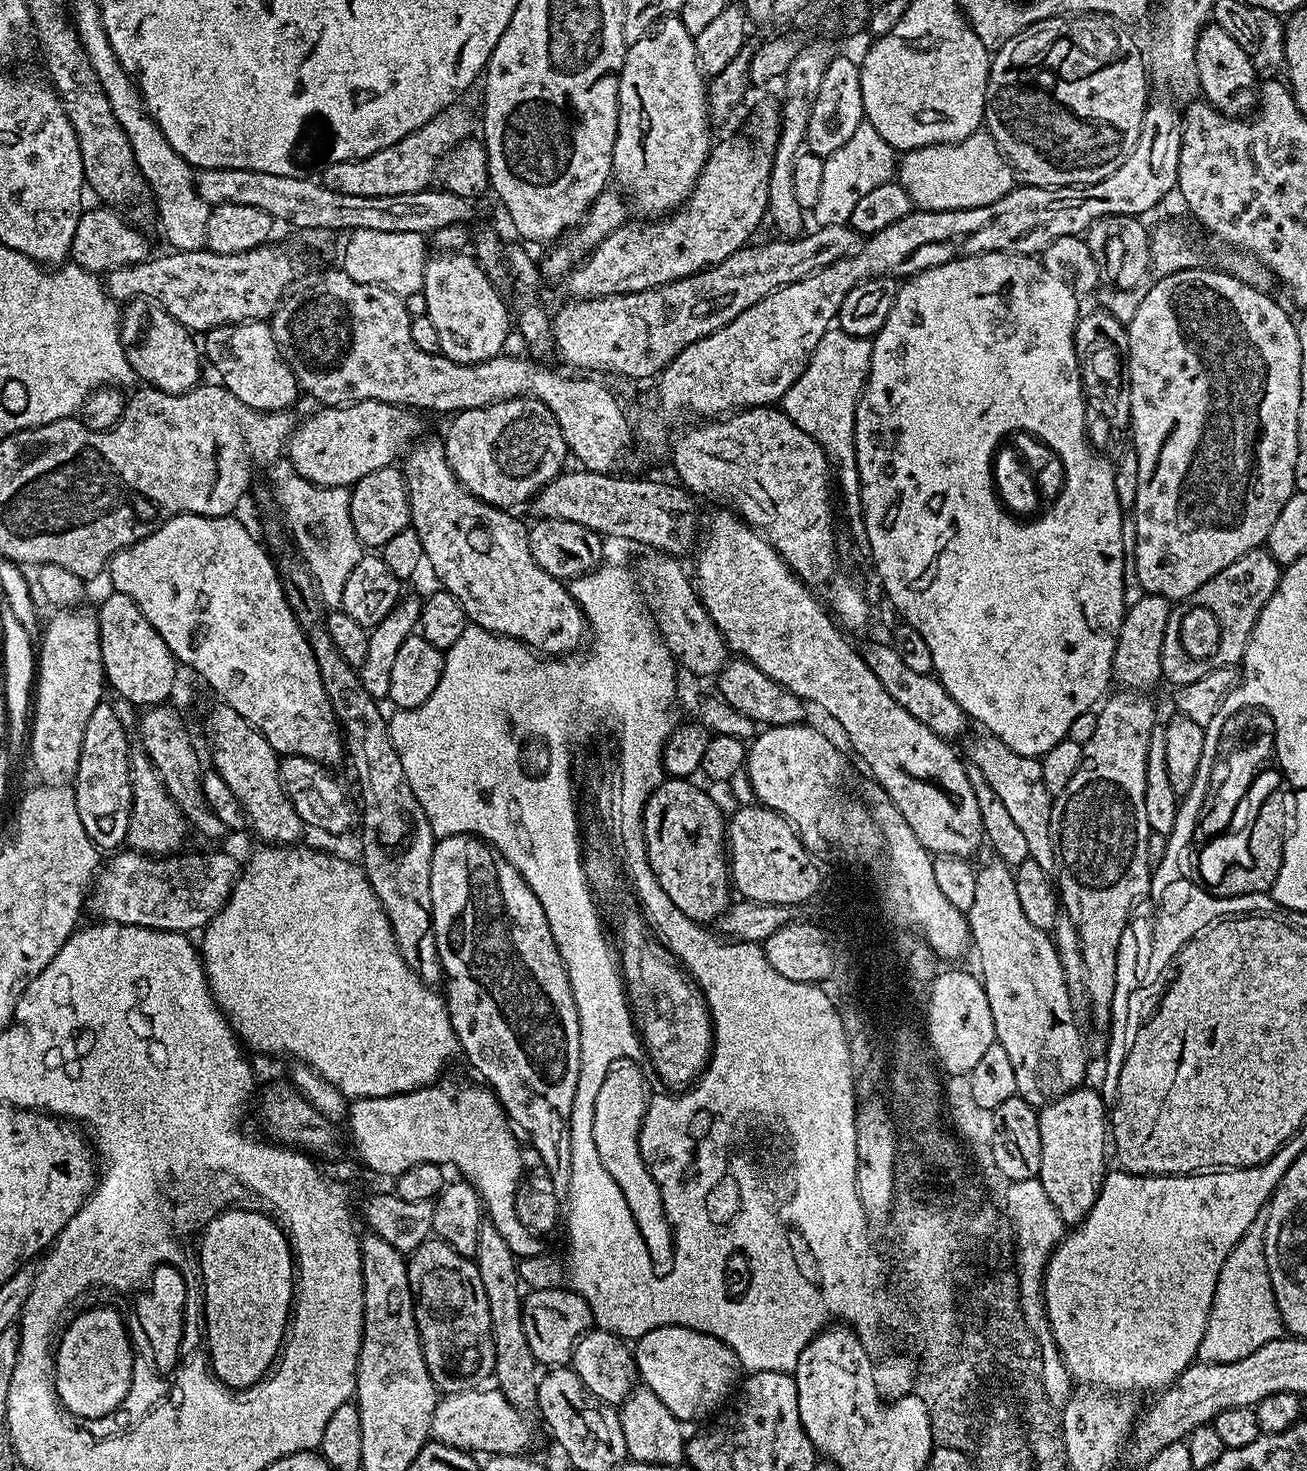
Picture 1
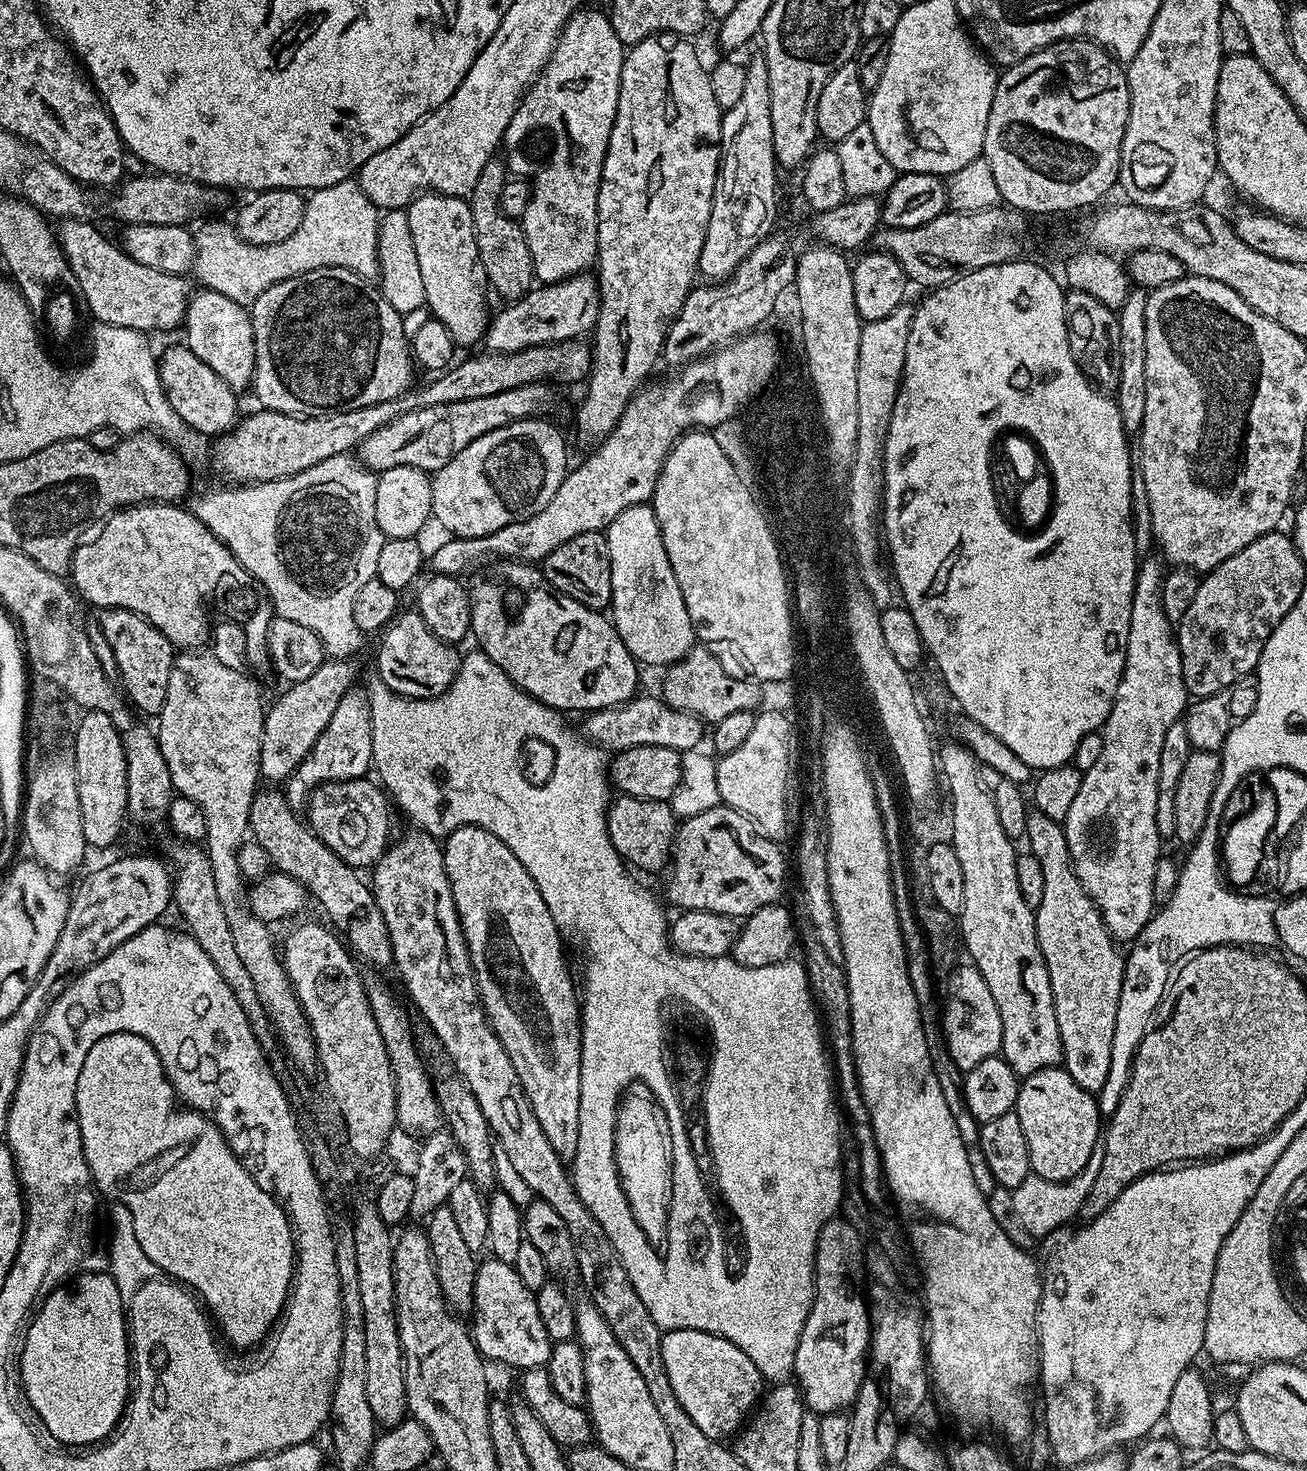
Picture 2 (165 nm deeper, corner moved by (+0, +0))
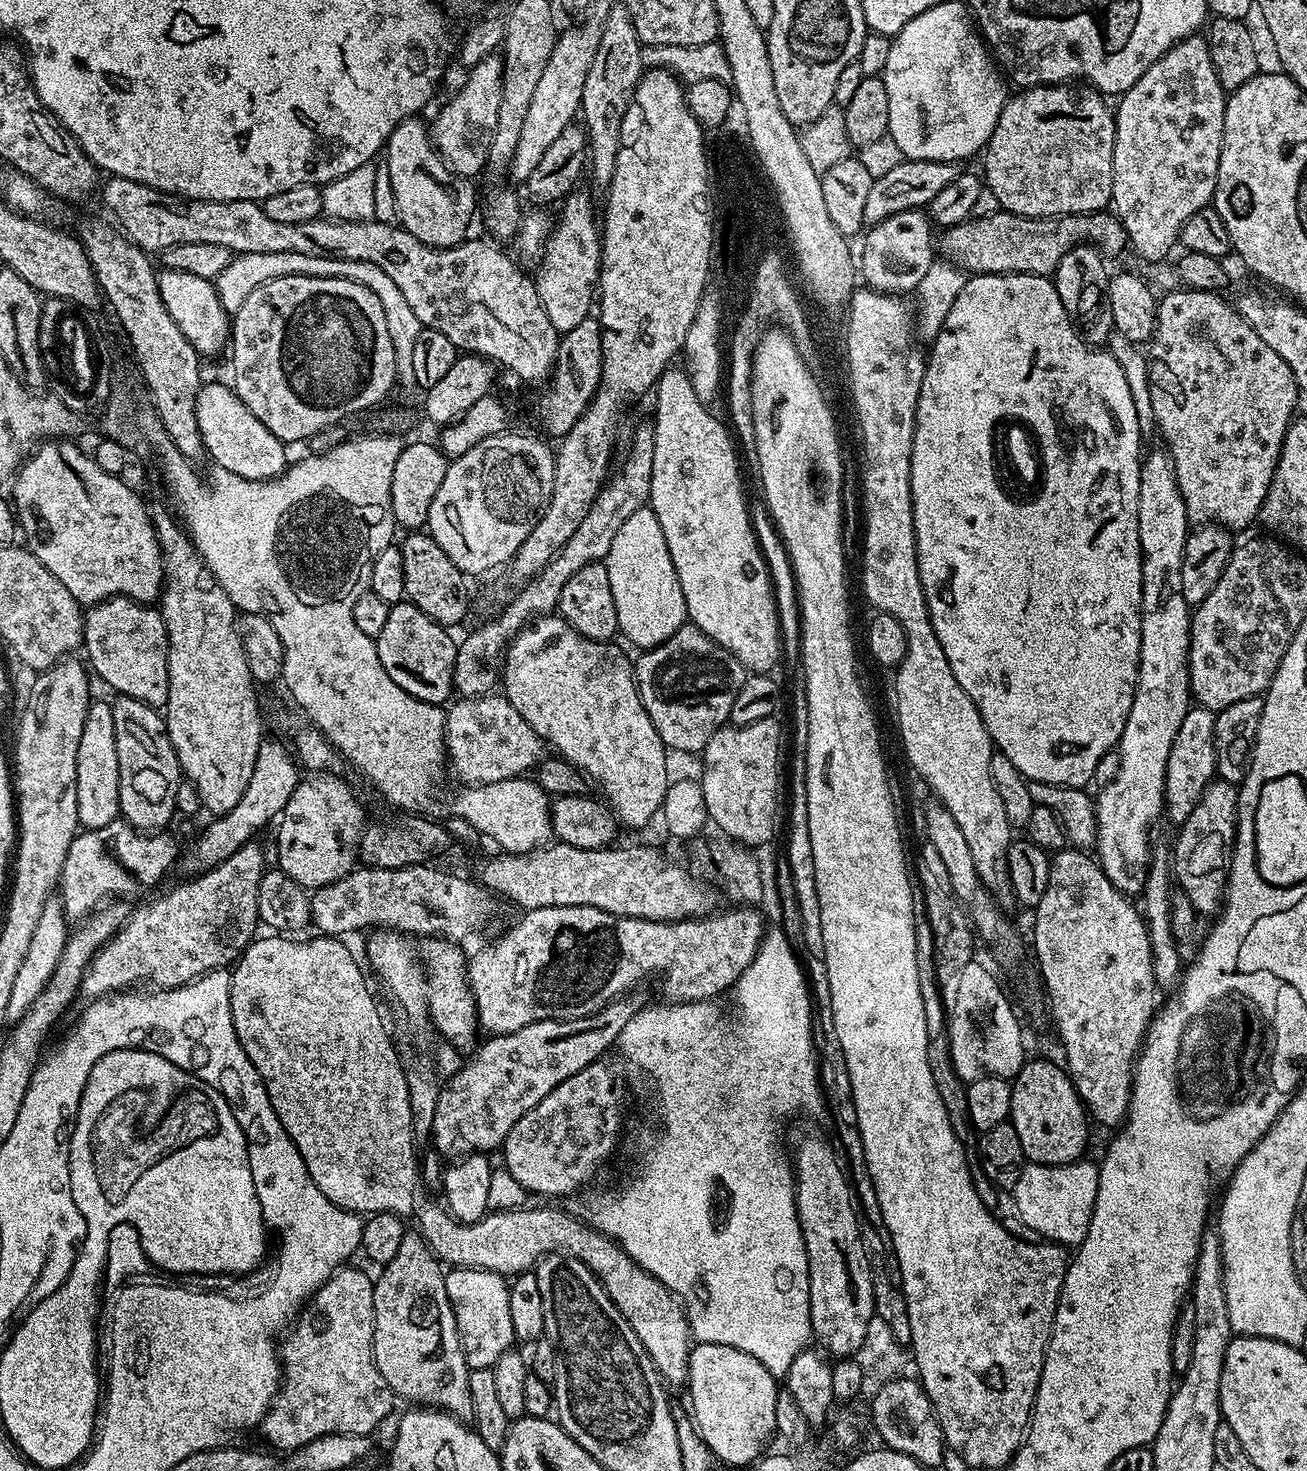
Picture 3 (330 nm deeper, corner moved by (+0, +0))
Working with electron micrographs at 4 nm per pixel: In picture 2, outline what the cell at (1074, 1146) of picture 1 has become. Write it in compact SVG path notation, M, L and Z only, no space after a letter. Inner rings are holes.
M1062 1066L1038 1070L1023 1077L1015 1109L1030 1150L1032 1172L1047 1180L1069 1180L1090 1162L1090 1154L1102 1136L1097 1097L1082 1090Z

